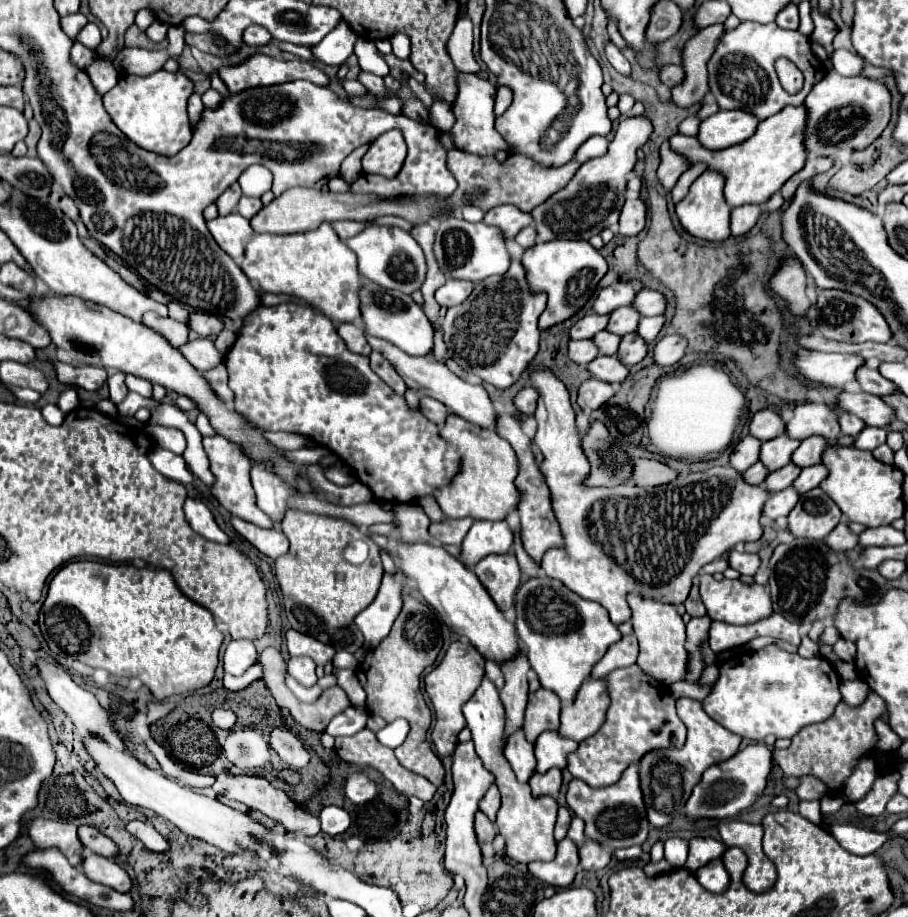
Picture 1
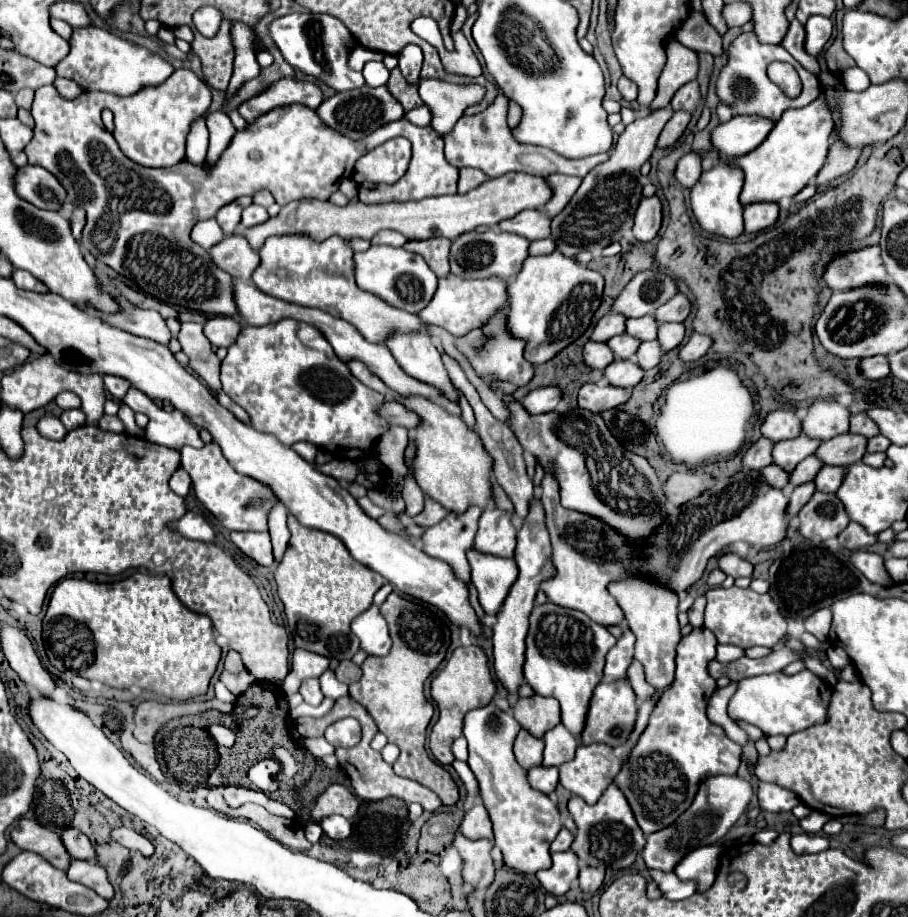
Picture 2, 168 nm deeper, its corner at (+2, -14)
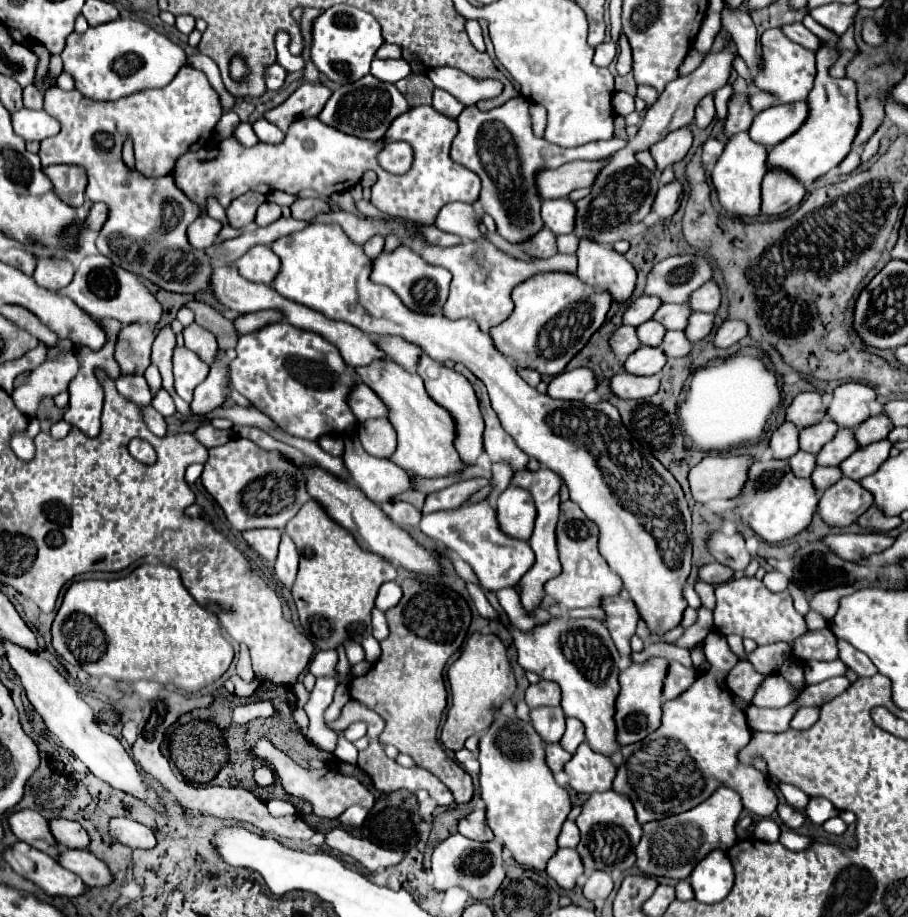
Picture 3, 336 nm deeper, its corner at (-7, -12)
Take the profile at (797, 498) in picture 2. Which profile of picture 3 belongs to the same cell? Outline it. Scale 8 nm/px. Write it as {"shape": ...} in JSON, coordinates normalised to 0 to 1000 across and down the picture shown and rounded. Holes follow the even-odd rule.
{"shape":[[[900,508],[900,510],[895,513],[895,517],[893,517],[893,526],[895,526],[898,534],[911,534],[911,532],[917,530],[924,521],[926,521],[924,508],[915,508],[915,510]]]}

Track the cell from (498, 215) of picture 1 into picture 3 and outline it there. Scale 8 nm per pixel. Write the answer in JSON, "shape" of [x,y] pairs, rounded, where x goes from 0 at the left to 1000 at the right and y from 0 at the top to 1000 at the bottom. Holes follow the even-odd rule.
{"shape":[[[624,216],[600,218],[596,225],[598,246],[605,249],[611,257],[631,253],[631,233],[633,233],[633,222],[627,220]]]}

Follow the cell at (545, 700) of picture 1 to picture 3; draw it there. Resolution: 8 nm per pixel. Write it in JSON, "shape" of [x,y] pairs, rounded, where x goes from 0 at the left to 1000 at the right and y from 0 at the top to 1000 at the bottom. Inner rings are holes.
{"shape":[[[594,742],[591,746],[585,746],[578,755],[578,766],[583,772],[594,772],[594,770],[605,770],[613,772],[618,768],[618,752],[611,744],[600,744]]]}

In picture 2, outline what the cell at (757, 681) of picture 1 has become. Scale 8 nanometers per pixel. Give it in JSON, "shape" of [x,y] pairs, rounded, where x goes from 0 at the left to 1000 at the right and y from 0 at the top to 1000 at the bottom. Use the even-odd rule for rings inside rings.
{"shape":[[[883,731],[874,737],[850,733],[815,742],[811,757],[804,761],[802,779],[806,785],[822,785],[835,792],[846,803],[852,800],[870,803],[872,798],[907,787],[914,759],[916,759],[914,748],[892,731]]]}

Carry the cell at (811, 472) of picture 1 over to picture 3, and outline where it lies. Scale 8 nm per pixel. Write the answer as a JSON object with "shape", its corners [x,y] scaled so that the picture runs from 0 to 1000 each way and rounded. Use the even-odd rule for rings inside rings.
{"shape":[[[968,480],[957,484],[955,489],[946,489],[942,491],[935,499],[931,499],[924,510],[928,515],[928,519],[946,526],[948,521],[953,521],[955,517],[964,515],[977,499],[979,499],[979,491],[981,491],[981,482],[979,480]]]}

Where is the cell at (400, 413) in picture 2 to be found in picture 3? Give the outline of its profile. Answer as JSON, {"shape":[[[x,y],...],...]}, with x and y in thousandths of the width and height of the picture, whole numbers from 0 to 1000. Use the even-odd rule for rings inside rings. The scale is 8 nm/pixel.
{"shape":[[[395,417],[389,423],[389,430],[384,432],[384,443],[395,460],[402,460],[406,456],[426,456],[428,445],[424,438],[400,417]]]}

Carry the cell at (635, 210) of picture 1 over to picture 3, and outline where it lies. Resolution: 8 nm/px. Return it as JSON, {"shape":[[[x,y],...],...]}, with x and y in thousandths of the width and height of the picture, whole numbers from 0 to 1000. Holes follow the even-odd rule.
{"shape":[[[743,196],[737,198],[737,201],[732,201],[732,203],[728,203],[726,209],[724,209],[724,216],[721,216],[721,220],[719,220],[719,231],[721,231],[728,240],[739,238],[739,236],[746,231],[746,227],[748,227],[750,209],[752,209],[752,205],[750,205],[750,201],[743,198]]]}

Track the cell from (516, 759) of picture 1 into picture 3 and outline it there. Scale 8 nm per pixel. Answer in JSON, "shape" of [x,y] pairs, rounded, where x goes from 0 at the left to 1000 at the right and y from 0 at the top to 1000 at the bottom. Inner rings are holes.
{"shape":[[[591,772],[585,774],[585,787],[589,798],[596,803],[600,811],[611,811],[618,807],[618,800],[622,798],[622,781],[620,774],[605,774],[605,772]]]}

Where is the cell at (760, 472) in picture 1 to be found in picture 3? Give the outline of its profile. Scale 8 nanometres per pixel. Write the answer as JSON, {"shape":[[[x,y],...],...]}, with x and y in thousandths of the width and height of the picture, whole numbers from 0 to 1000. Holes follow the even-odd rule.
{"shape":[[[880,491],[867,504],[871,508],[871,515],[878,517],[878,521],[891,521],[895,510],[898,510],[898,497],[891,495],[891,493],[884,493],[884,491]]]}

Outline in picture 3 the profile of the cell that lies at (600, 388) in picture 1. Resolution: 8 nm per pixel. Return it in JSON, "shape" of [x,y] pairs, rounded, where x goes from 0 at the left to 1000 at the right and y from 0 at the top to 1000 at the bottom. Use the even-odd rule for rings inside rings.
{"shape":[[[691,406],[677,408],[671,414],[671,425],[686,434],[686,436],[708,436],[715,434],[724,427],[726,421],[726,408],[724,410],[715,410],[715,412],[706,412],[706,410],[697,410]]]}

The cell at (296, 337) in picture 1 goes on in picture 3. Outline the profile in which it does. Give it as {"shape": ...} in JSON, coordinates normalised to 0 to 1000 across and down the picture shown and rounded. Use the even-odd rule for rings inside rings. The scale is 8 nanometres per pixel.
{"shape":[[[303,351],[290,356],[279,364],[265,366],[259,382],[261,382],[261,390],[252,395],[254,419],[259,414],[259,425],[265,427],[283,447],[294,451],[316,473],[349,482],[358,473],[378,475],[395,462],[382,438],[389,421],[395,417],[393,408],[389,401],[384,401],[378,395],[373,382],[356,366],[345,364],[343,360],[325,358],[318,351]]]}

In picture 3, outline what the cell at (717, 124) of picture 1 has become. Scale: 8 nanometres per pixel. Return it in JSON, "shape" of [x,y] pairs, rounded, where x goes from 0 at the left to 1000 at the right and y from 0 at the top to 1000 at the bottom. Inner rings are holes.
{"shape":[[[887,111],[878,116],[849,116],[831,124],[829,135],[825,137],[825,150],[845,161],[862,155],[878,137],[887,131]]]}

